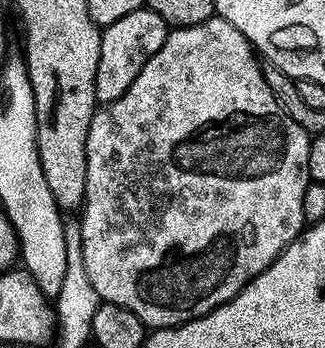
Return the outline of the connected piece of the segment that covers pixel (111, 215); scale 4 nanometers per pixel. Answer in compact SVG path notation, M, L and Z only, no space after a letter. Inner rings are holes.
M213 17L202 25L169 30L166 41L138 73L134 85L110 105L97 110L86 137L86 189L82 200L84 216L80 219L80 239L84 242L82 266L88 274L95 298L116 303L143 321L148 329L180 329L191 319L203 320L215 307L235 297L256 275L261 275L275 259L305 230L303 194L309 185L308 132L282 109L264 80L264 68L246 36L238 33L230 21ZM116 255L120 258L120 275L116 272Z

